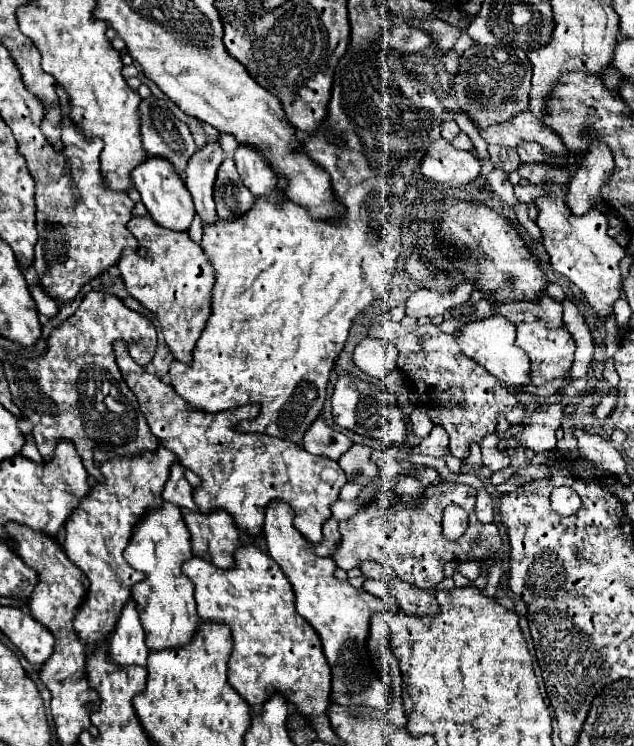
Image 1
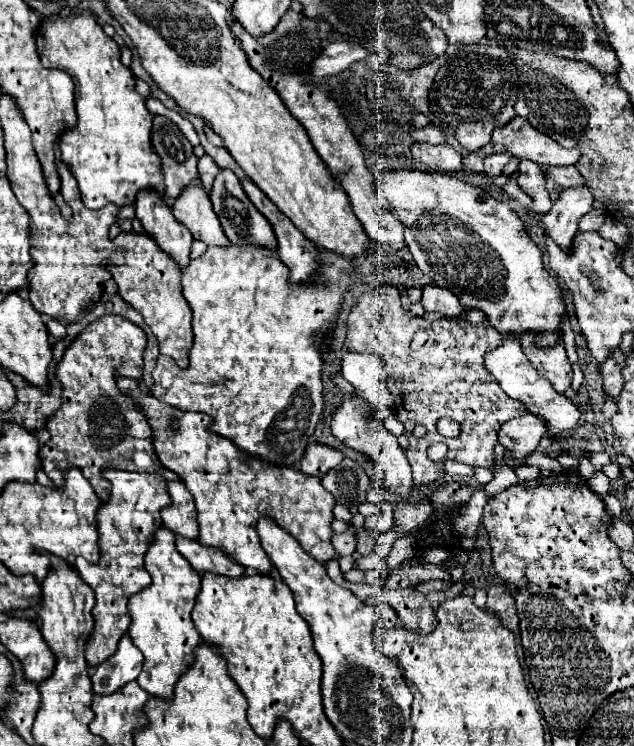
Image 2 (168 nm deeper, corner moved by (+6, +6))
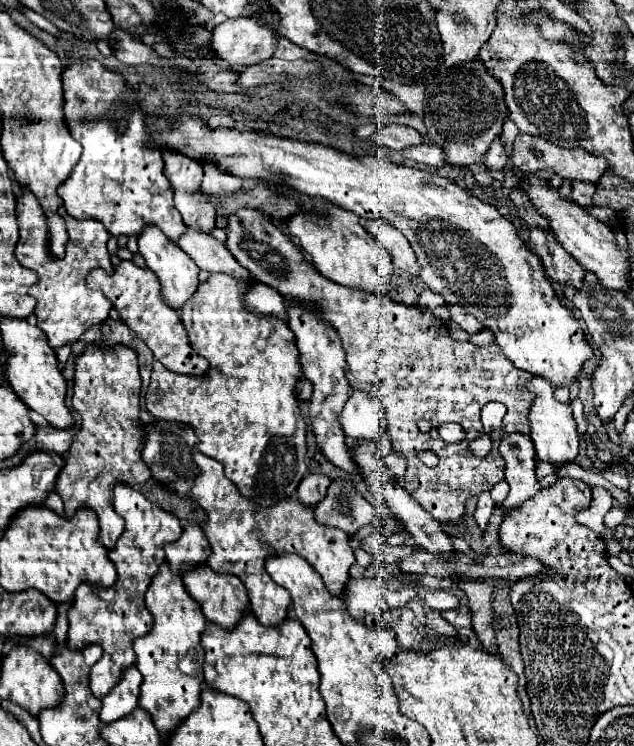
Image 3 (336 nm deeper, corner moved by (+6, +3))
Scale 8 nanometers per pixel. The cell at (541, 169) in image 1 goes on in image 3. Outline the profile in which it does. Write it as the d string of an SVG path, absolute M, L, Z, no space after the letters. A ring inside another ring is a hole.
M572 181L572 199L582 205L588 207L592 205L592 195L594 195L594 183L584 183L584 181Z

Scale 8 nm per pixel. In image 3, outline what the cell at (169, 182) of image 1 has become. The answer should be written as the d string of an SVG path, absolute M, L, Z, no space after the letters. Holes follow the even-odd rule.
M144 227L144 231L140 233L140 239L138 239L138 247L140 247L142 257L146 259L148 269L156 271L156 275L160 277L162 297L166 299L166 303L174 309L180 309L198 285L198 271L200 269L196 267L192 257L188 253L180 251L178 243L172 243L172 239L168 239L168 235L164 235L158 227Z

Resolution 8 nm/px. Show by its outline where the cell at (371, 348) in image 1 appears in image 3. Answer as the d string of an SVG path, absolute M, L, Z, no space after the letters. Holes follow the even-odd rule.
M360 387L352 389L340 415L342 429L350 439L380 439L386 433L386 415L378 399Z

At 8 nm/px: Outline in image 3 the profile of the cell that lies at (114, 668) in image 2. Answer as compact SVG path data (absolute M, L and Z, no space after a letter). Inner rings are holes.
M134 665L126 667L120 675L120 683L102 699L100 721L110 723L128 715L138 705L140 683L142 683L140 671Z

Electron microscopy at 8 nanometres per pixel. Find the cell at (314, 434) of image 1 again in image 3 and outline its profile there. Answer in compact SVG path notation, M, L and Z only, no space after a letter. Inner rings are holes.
M310 473L306 475L302 481L300 481L300 487L298 487L298 499L304 503L304 505L310 505L314 507L324 495L326 495L326 489L330 485L330 477L326 475L320 475L320 473Z

